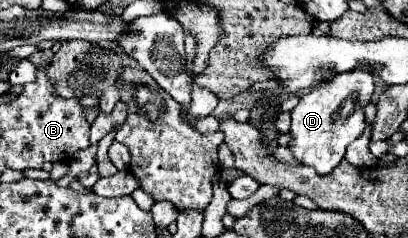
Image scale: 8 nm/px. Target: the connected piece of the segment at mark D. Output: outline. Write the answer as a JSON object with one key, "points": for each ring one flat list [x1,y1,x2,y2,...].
{"points":[[360,63,348,73,336,77,336,81,326,81,324,85,316,85,310,93,302,95,298,105,292,109,292,145,290,151,304,165,314,167,320,175,330,173,346,153,348,143,352,143,364,131,364,107,370,103,374,89,374,69,378,65]]}

